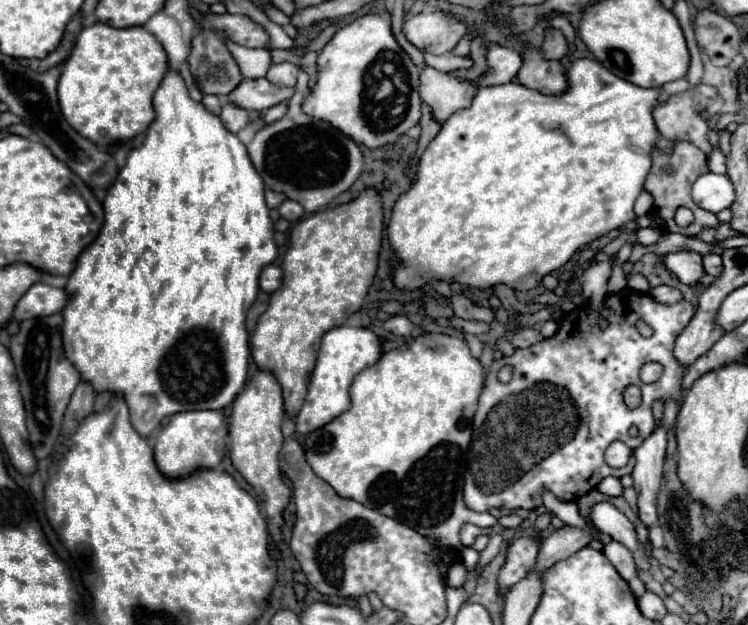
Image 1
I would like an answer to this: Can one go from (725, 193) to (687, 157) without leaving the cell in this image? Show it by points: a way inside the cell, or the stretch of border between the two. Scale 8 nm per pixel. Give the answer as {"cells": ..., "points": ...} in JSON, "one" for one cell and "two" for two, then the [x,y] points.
{"cells":"two","points":[[709,171],[706,174],[701,174],[695,180],[691,196],[693,202],[699,208],[716,214]]}

